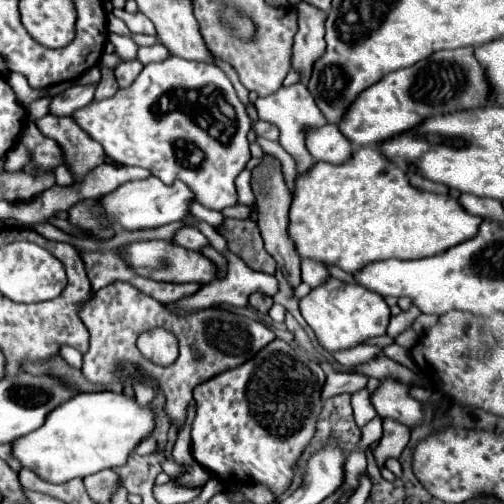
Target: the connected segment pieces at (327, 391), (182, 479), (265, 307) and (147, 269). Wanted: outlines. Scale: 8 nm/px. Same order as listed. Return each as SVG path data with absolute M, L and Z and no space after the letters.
M327 372L327 380L323 384L323 390L321 390L321 396L323 400L331 398L331 396L337 396L337 394L353 394L357 392L359 388L367 386L367 376L361 376L361 374L345 374L345 372Z
M193 462L191 466L185 466L183 476L177 476L175 480L177 480L177 484L187 486L187 488L201 488L201 486L205 486L205 482L209 478L213 478L213 474L207 468L203 468L201 464Z
M251 294L249 296L249 304L257 310L257 312L261 312L261 314L267 314L269 312L269 308L273 306L273 300L269 298L269 296L261 296L261 294Z
M145 240L145 242L133 242L127 246L127 252L123 258L137 270L137 274L161 282L197 282L197 284L207 284L217 280L219 268L203 254L187 250L183 246L177 246L173 242L165 240Z

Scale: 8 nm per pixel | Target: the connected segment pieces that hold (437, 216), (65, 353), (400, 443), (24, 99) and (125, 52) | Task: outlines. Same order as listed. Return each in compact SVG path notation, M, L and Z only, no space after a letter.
M373 146L353 150L353 156L341 164L317 162L305 176L297 176L297 190L289 210L289 236L303 258L313 258L323 264L335 264L345 272L357 272L369 262L399 258L415 260L435 256L451 246L457 246L477 234L483 218L469 214L457 198L449 194L423 192L409 184L405 166L389 160Z
M61 346L61 352L59 352L73 368L81 368L81 354L75 350L75 348L71 348L71 346Z
M385 418L383 420L383 438L379 440L379 446L373 450L375 462L379 468L385 468L385 462L389 458L399 458L403 448L409 442L409 428L397 420Z
M18 73L9 74L6 80L12 86L18 102L25 107L33 101L43 98L47 91L47 88L31 88L27 83L27 79Z
M109 34L109 42L113 42L115 52L123 58L123 60L135 60L137 56L137 44L131 38L125 36L117 36L117 34Z

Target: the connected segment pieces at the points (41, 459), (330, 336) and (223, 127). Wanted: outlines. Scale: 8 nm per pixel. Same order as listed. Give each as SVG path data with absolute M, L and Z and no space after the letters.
M123 392L79 394L55 408L45 424L13 442L13 454L25 468L35 470L43 480L63 484L105 468L127 464L131 450L155 430L155 412L139 406L135 396Z
M329 276L321 286L313 288L307 296L299 300L301 316L313 328L319 344L327 352L337 352L343 348L353 348L367 338L383 336L389 324L389 306L377 292L369 292L363 286L341 282Z
M169 56L163 62L147 64L137 80L131 86L121 88L115 96L101 102L93 100L85 108L75 110L73 118L93 140L103 146L111 162L147 168L165 184L183 180L193 190L197 202L201 202L205 208L221 212L223 208L237 204L235 178L251 158L247 142L251 120L245 112L245 106L237 98L233 84L217 66Z

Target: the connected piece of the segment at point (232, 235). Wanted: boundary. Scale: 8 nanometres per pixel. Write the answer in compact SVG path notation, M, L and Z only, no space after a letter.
M227 218L221 232L219 232L227 244L229 244L229 250L235 252L239 258L243 260L271 260L271 256L265 252L263 248L263 240L261 240L261 234L259 234L259 226L251 220L231 220Z

